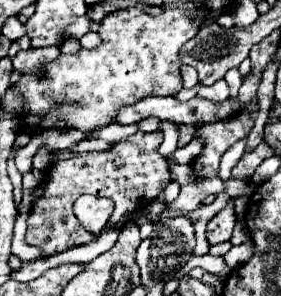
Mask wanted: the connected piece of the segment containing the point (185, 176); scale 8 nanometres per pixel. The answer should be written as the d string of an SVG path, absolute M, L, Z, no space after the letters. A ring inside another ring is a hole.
M171 165L171 181L177 181L179 185L195 181L195 175L189 165Z

